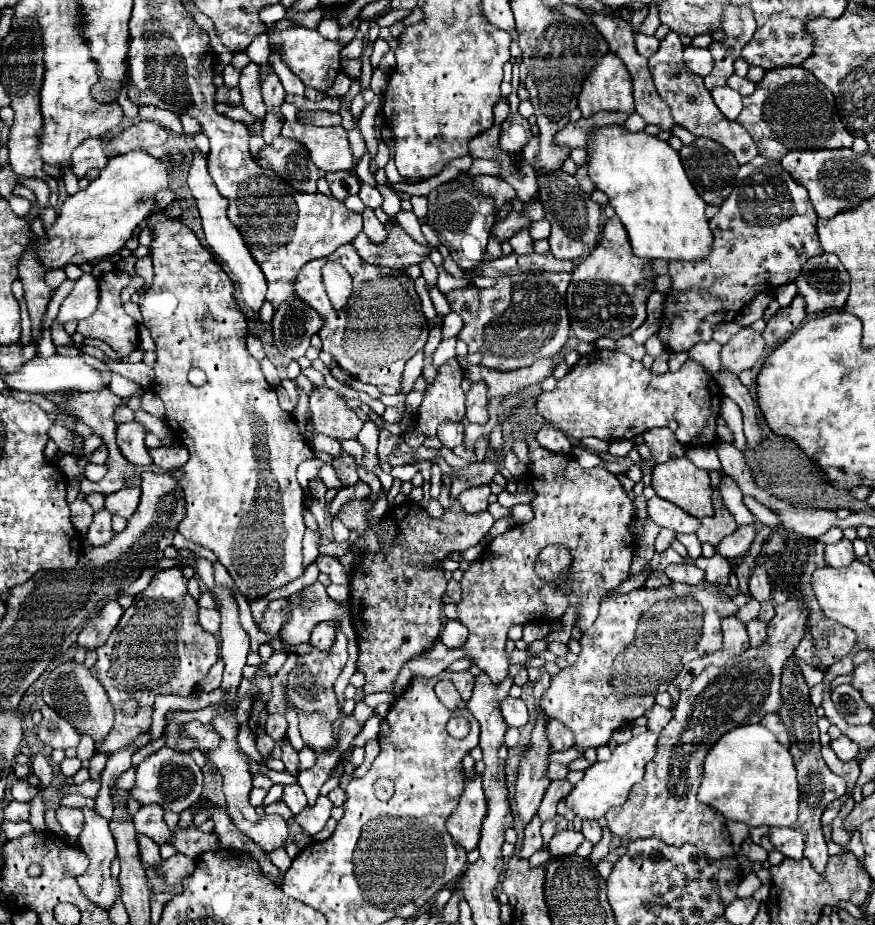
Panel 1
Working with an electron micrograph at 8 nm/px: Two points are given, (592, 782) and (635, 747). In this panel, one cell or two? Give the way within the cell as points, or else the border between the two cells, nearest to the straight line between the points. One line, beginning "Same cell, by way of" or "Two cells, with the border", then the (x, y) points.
Same cell, by way of (618, 774)

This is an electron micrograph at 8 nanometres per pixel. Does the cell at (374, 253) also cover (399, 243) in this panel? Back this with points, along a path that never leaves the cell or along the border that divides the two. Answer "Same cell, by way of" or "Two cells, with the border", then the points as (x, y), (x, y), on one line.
Same cell, by way of (387, 250)

